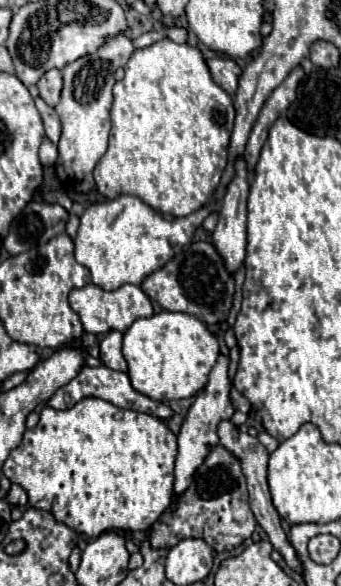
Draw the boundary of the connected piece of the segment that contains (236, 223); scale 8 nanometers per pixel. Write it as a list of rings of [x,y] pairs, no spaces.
[[[242,158],[236,160],[236,176],[228,184],[218,214],[218,226],[212,232],[212,244],[226,262],[226,270],[236,274],[246,258],[246,200],[248,200],[248,172]]]

